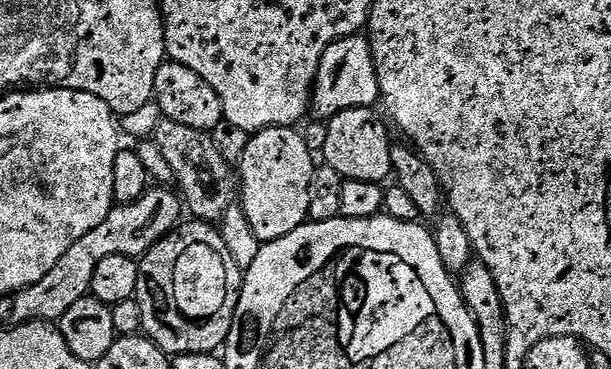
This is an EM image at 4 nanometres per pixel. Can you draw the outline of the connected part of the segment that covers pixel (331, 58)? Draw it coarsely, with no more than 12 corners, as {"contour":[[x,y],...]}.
{"contour":[[365,39],[329,44],[312,77],[323,118],[379,99]]}

